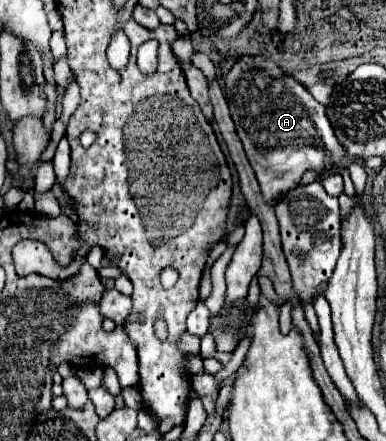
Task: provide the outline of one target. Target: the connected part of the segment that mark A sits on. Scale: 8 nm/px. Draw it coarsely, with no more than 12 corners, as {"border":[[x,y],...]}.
{"border":[[270,59],[226,77],[236,133],[276,205],[346,155],[324,107]]}

